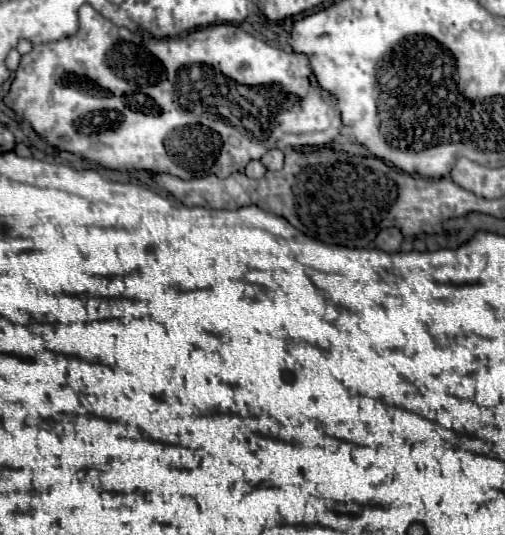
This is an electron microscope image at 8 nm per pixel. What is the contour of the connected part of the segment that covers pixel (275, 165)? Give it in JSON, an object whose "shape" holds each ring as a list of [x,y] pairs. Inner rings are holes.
{"shape":[[[271,149],[261,157],[261,163],[269,169],[269,171],[281,171],[283,167],[283,151],[281,149]]]}

